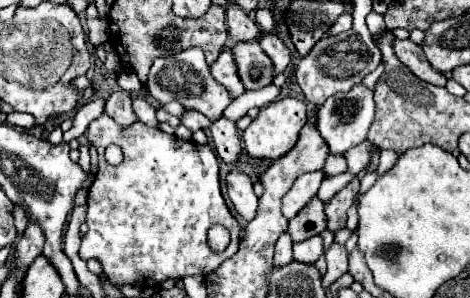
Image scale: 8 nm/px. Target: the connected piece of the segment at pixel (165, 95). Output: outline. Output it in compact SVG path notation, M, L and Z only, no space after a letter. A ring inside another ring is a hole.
M190 48L190 50L182 50L180 54L174 56L162 56L158 60L154 60L150 72L148 72L148 80L146 80L146 92L158 102L158 104L168 104L172 100L178 100L182 106L190 108L190 110L198 110L204 116L208 116L212 122L218 120L224 112L224 108L230 104L230 96L226 96L226 90L212 80L210 76L210 68L202 56L200 48Z

